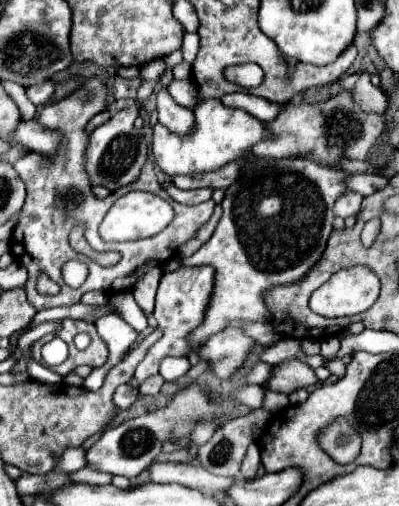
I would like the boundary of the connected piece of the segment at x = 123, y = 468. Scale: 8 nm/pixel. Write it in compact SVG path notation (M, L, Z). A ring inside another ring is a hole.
M190 384L174 396L170 406L160 408L156 412L146 412L120 426L108 428L102 434L102 438L86 452L86 462L96 472L122 474L126 478L134 478L154 462L154 458L162 452L162 444L168 442L172 434L176 434L178 438L184 438L190 434L192 424L196 424L202 418L212 418L218 414L220 414L220 408L208 400L206 392L200 386Z

